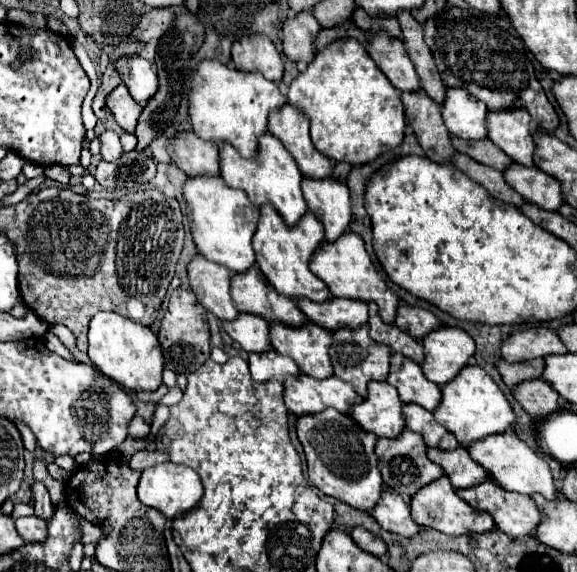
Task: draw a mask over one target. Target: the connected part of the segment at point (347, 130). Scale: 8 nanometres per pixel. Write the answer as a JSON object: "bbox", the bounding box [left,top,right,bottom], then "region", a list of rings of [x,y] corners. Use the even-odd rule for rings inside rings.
{"bbox":[287,38,405,166],"region":[[[339,38],[319,50],[309,62],[307,70],[301,72],[289,86],[287,100],[291,106],[299,108],[311,120],[311,140],[315,148],[331,160],[349,162],[351,166],[367,164],[379,154],[395,148],[403,140],[405,130],[405,112],[399,92],[391,86],[387,76],[375,66],[363,44],[355,38]]]}

